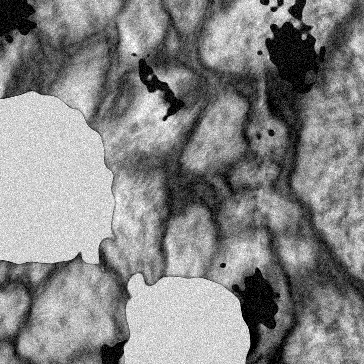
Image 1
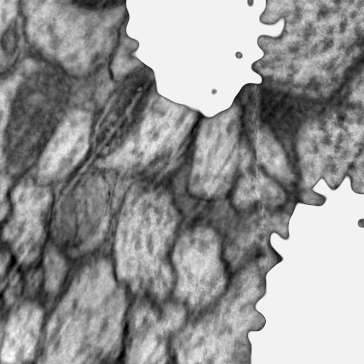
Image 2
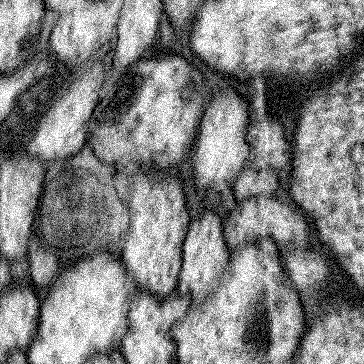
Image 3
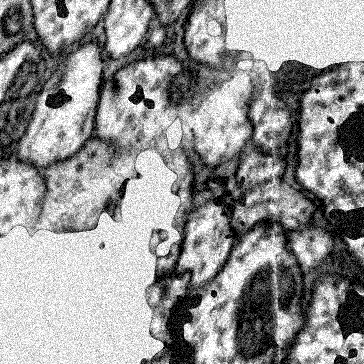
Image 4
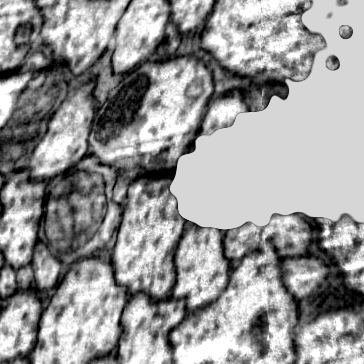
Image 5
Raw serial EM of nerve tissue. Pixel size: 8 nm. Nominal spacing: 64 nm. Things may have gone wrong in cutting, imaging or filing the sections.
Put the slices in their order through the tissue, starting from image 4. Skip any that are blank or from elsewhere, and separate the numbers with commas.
4, 1, 3, 5, 2

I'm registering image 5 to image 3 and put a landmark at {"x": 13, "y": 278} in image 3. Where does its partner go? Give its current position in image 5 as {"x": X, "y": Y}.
{"x": 15, "y": 280}

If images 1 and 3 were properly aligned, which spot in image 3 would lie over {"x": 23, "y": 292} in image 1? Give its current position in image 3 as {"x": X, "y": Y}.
{"x": 27, "y": 293}

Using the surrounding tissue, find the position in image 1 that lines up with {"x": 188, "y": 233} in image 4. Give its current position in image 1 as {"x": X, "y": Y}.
{"x": 167, "y": 232}

